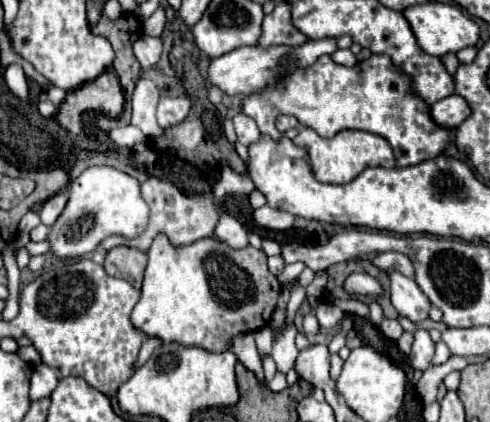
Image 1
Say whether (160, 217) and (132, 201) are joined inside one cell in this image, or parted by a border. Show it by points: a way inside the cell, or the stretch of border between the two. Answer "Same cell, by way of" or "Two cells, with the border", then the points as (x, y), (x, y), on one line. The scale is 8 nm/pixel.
Two cells, with the border (111, 235), (122, 235), (132, 238), (132, 236), (140, 235), (140, 232), (147, 228), (150, 207), (145, 199), (143, 199), (141, 193), (142, 184)

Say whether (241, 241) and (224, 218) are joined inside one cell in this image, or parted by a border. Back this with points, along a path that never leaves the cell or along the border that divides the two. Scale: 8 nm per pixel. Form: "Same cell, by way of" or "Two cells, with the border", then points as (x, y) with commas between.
Same cell, by way of (237, 229)

